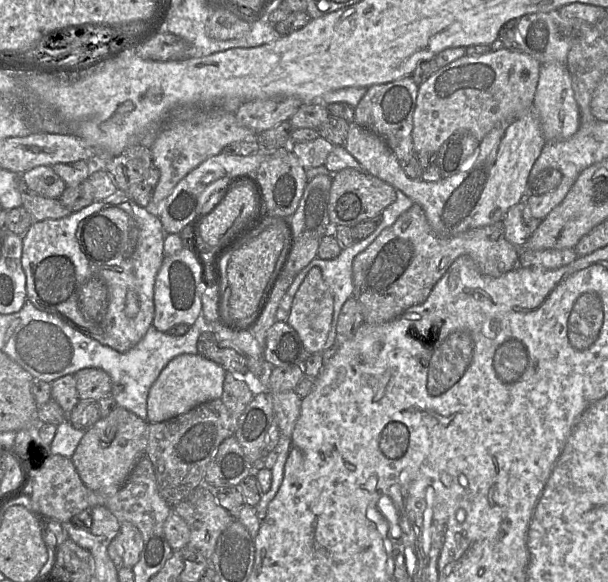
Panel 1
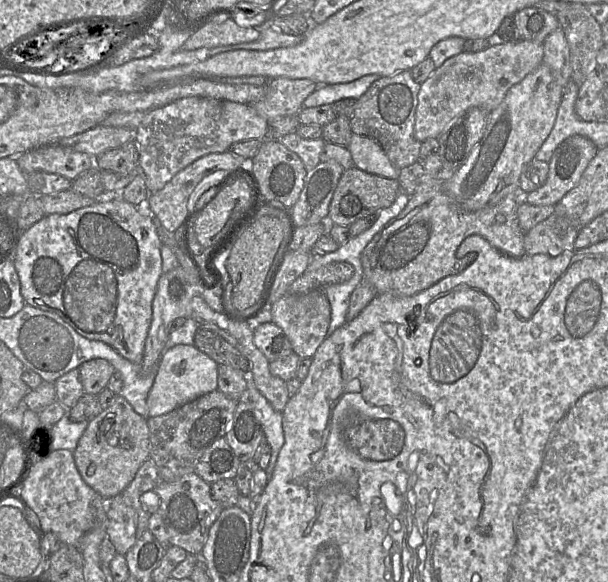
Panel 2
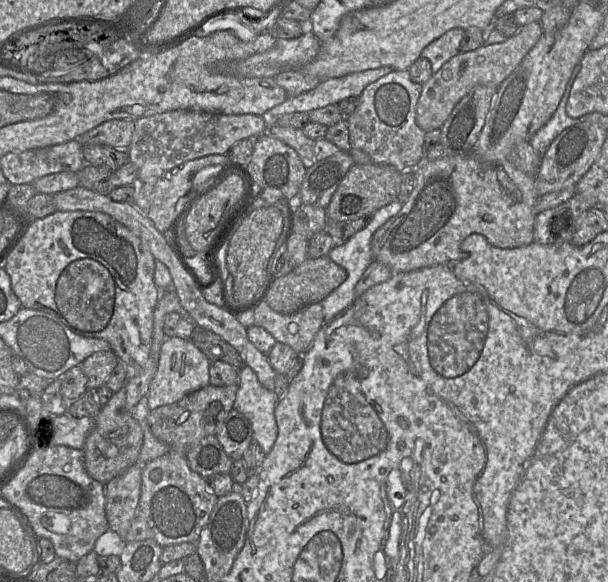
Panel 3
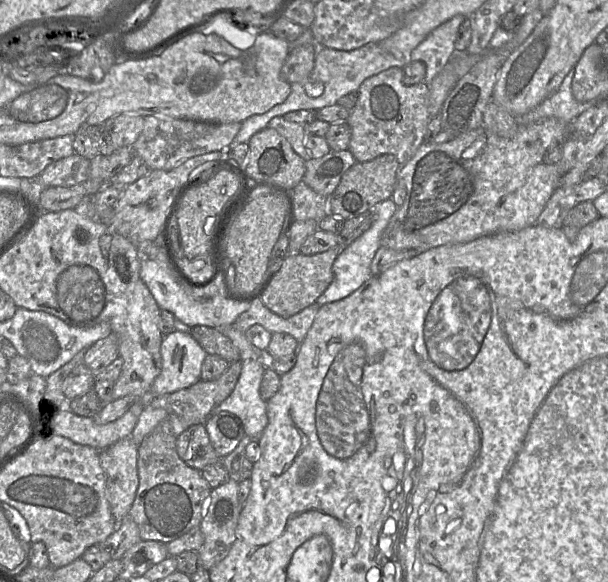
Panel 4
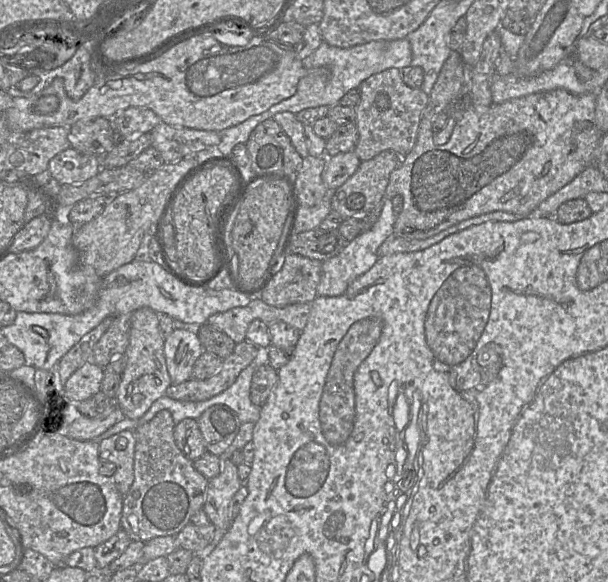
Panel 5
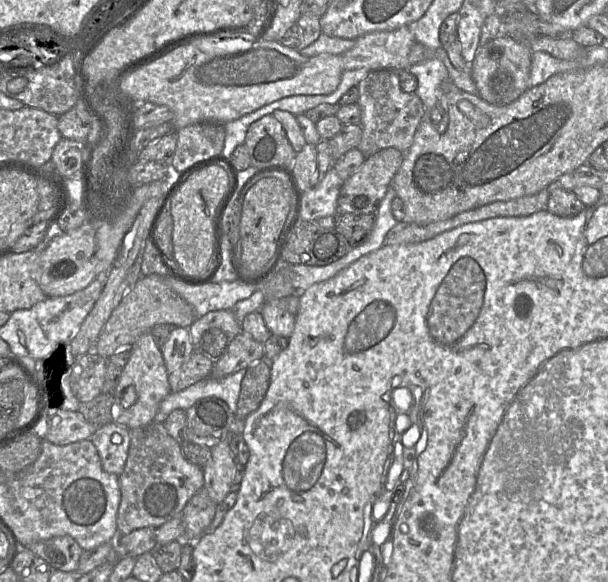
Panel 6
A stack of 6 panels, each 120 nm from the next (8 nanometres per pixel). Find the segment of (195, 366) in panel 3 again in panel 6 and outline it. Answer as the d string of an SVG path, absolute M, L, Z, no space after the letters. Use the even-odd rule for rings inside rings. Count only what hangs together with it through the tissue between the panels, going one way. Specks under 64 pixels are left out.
M172 327L167 341L161 348L168 375L179 369L195 350L188 328Z

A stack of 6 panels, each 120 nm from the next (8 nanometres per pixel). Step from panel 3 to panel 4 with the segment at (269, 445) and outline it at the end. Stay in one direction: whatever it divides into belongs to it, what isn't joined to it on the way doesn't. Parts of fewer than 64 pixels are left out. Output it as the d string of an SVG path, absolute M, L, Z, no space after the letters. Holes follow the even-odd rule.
M243 360L233 392L213 411L231 412L243 423L245 434L258 440L268 424L267 403L261 398L260 384L266 367L261 360Z

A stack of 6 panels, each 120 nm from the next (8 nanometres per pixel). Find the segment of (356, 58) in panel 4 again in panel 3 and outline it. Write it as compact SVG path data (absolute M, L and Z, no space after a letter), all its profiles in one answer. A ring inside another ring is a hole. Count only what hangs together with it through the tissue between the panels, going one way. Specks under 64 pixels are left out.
M384 66L321 80L315 88L297 96L287 97L283 103L268 110L262 116L267 125L277 124L276 120L284 114L309 112L330 104L338 104L351 96L360 97L366 86L391 71L393 70L390 67Z

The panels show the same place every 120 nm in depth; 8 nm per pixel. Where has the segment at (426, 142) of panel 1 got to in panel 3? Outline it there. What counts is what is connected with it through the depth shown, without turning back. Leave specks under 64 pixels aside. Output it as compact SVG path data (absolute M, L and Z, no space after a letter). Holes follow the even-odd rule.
M532 22L521 26L515 35L507 38L502 43L483 45L476 50L463 53L460 52L452 57L422 85L422 91L416 107L416 122L418 126L424 132L441 129L456 104L474 87L485 85L498 88L500 84L519 66L523 58L538 42L542 34L543 29L541 23Z

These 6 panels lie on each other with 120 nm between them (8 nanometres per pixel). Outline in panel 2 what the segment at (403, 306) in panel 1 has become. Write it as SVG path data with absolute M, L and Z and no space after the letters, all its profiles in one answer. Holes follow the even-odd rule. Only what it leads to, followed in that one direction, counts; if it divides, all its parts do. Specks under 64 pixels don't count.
M424 173L424 179L404 210L376 233L362 251L364 281L372 285L377 294L413 296L441 279L463 271L476 260L477 254L468 253L458 259L456 251L471 235L483 237L508 257L517 259L525 255L525 233L517 216L520 204L517 196L509 196L478 211L466 211L445 193L444 184L435 175Z

